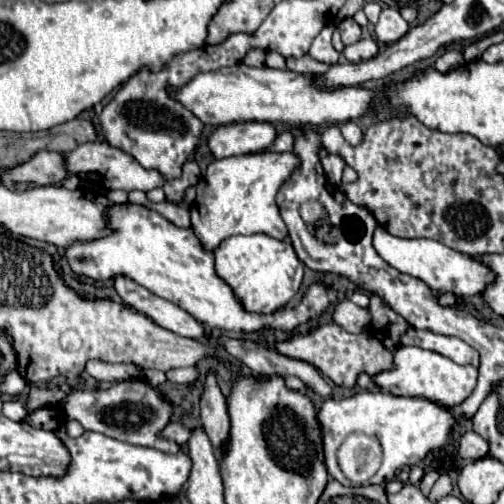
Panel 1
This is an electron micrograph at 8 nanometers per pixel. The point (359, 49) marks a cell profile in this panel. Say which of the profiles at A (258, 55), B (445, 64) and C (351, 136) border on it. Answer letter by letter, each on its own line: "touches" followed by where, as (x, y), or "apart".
A: apart
B: apart
C: apart

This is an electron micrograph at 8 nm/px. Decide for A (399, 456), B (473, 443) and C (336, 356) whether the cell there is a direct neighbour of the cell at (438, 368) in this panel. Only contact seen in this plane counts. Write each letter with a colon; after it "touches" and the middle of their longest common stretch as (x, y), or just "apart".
A: touches (414, 396)
B: apart
C: touches (386, 370)

